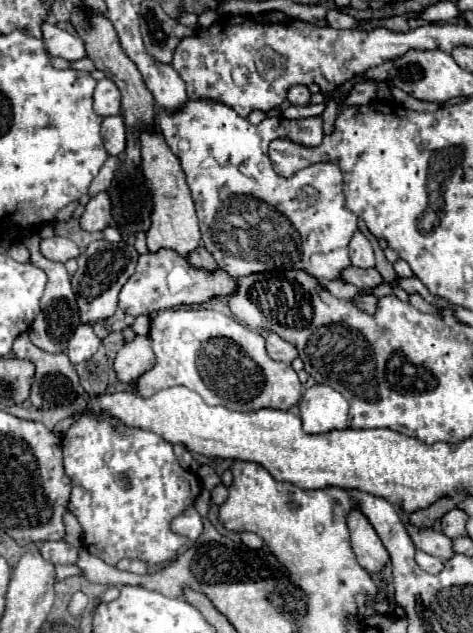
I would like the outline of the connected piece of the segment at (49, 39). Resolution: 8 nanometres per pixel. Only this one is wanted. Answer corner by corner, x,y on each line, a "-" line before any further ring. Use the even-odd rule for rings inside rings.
44,23
42,31
44,31
44,45
50,51
50,55
62,57
66,61
76,61
76,59
86,57
84,41
80,37
74,37
52,23

